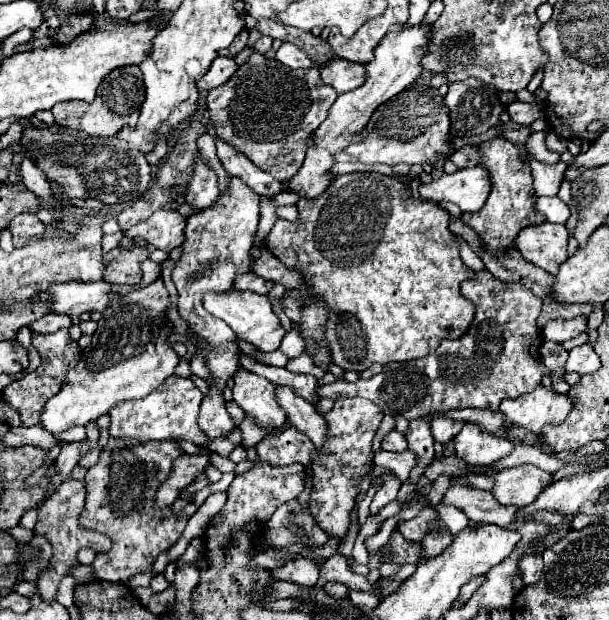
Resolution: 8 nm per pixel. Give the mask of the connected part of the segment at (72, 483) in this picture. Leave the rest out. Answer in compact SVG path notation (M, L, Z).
M67 479L53 497L49 497L41 507L39 507L39 519L35 525L35 531L39 531L41 535L45 535L51 545L53 545L53 559L51 559L51 569L45 571L45 575L39 577L39 593L43 601L55 601L55 593L57 587L61 583L61 579L65 575L71 575L71 569L79 565L77 559L77 551L83 547L93 549L95 553L103 553L107 549L111 549L111 539L107 539L107 535L99 533L99 531L91 531L85 527L79 527L79 515L83 513L85 507L85 487L81 481L75 479Z

